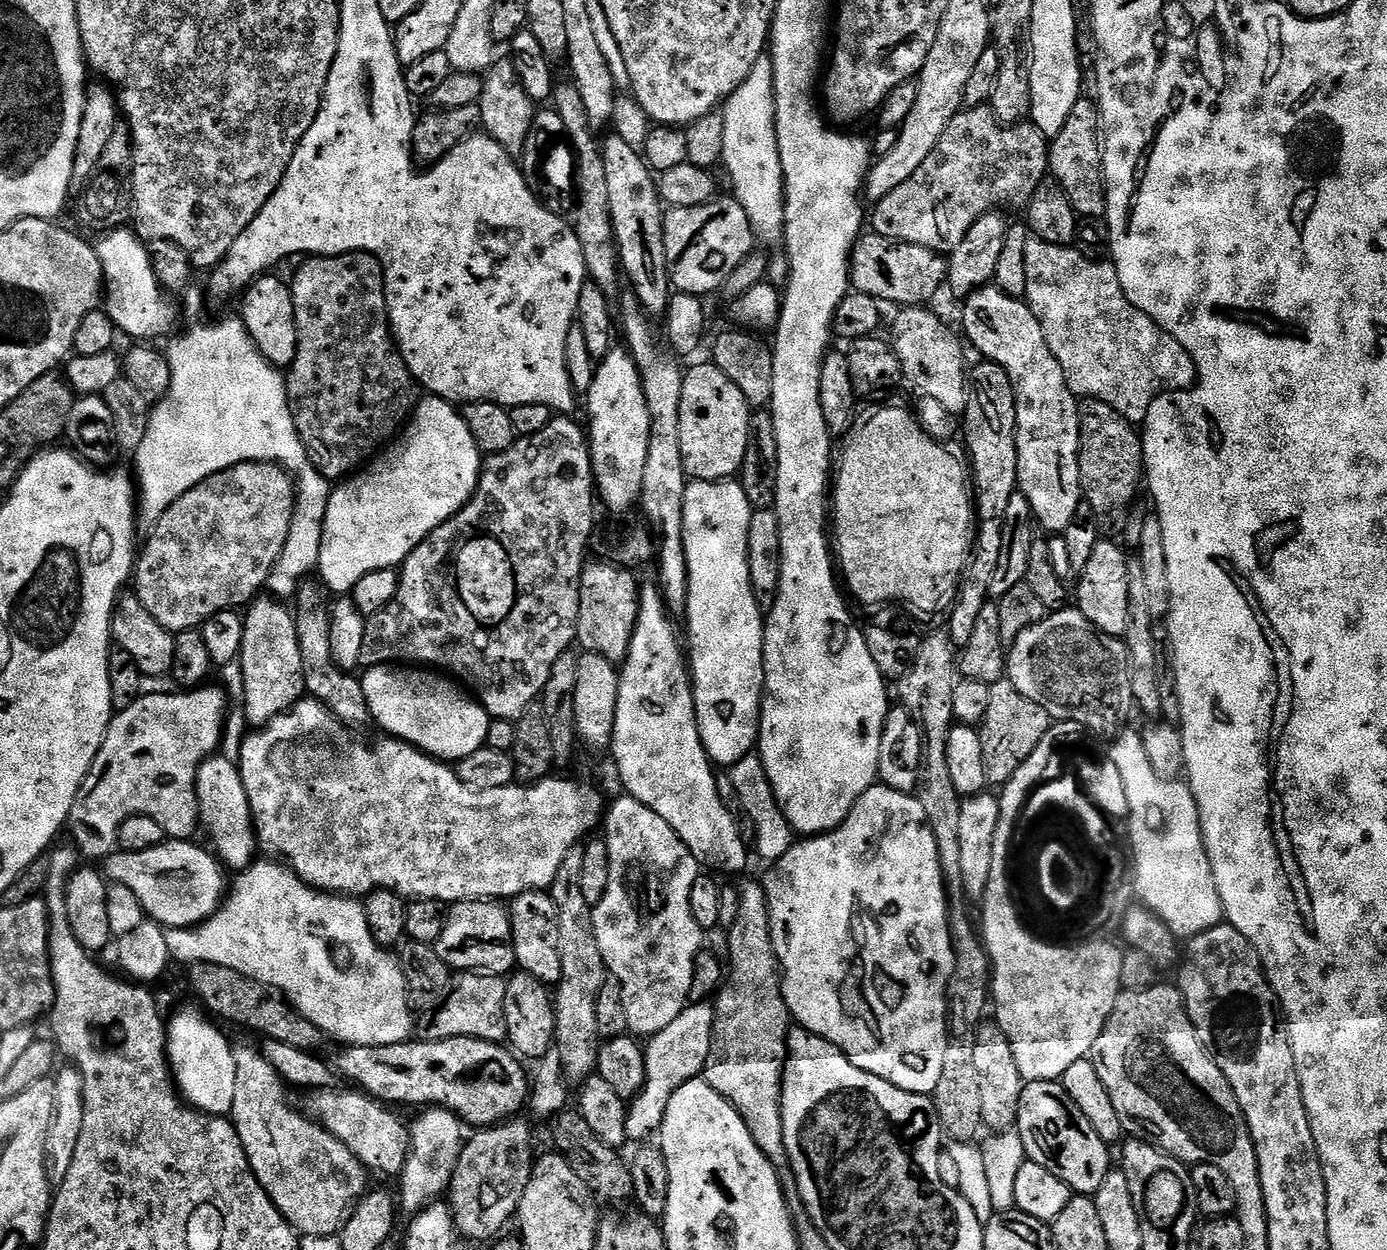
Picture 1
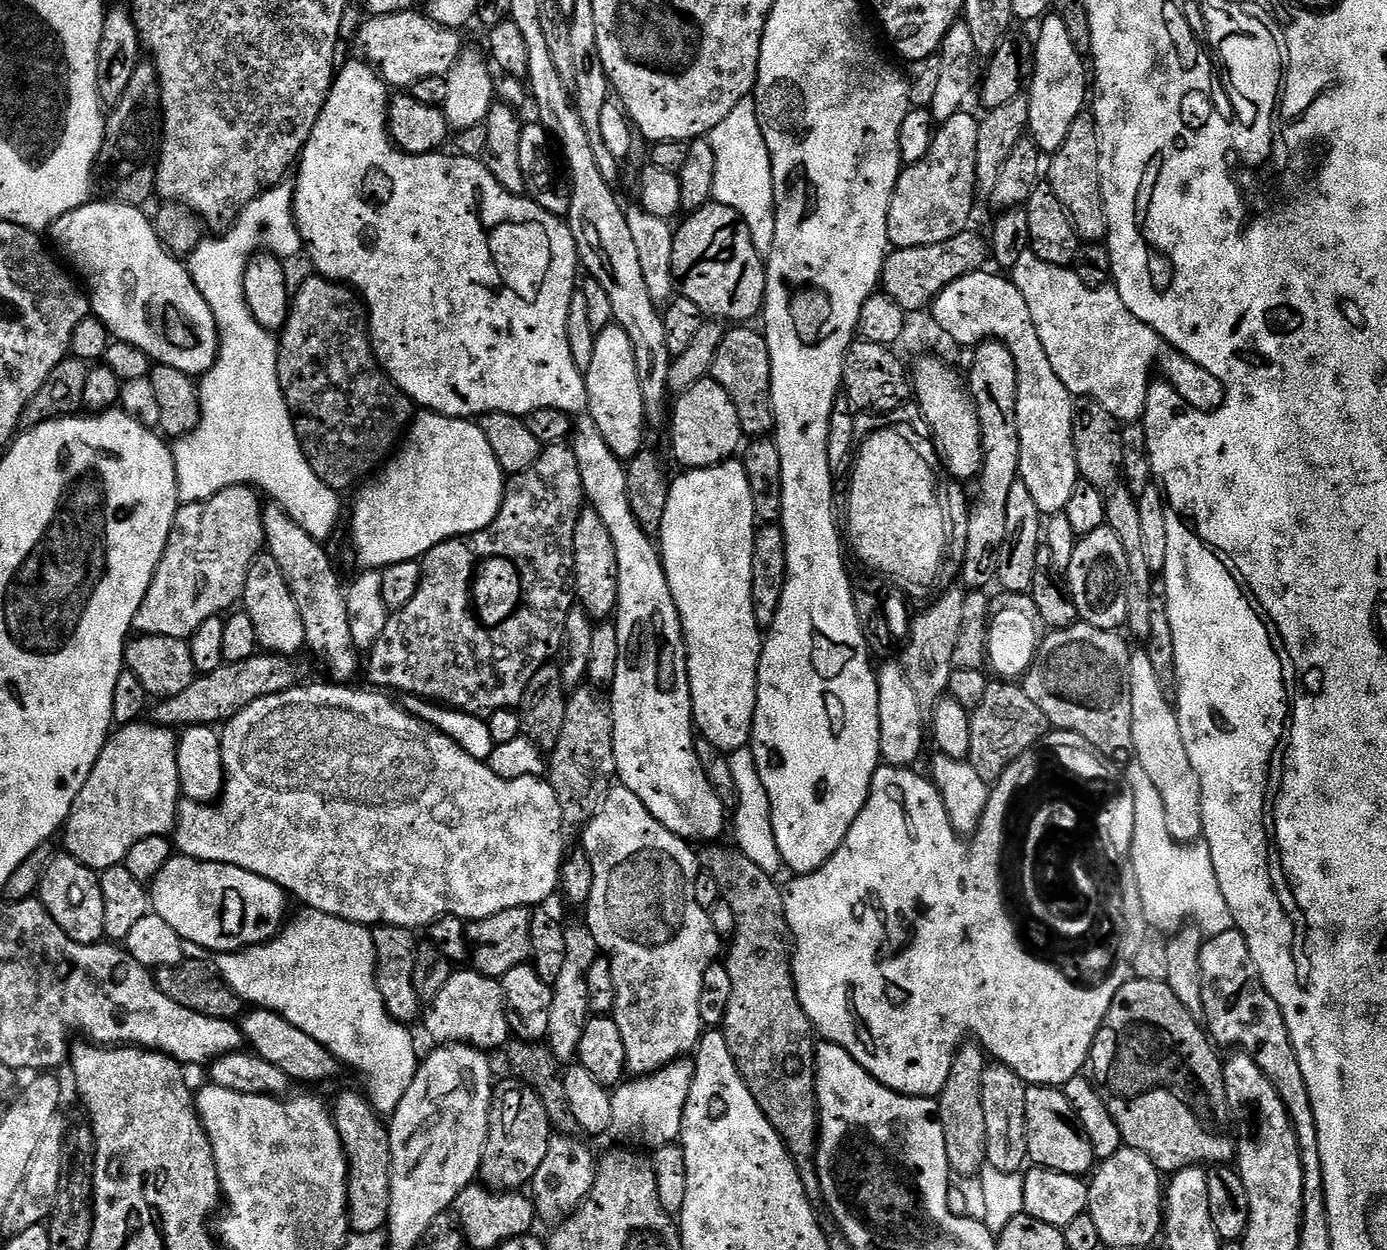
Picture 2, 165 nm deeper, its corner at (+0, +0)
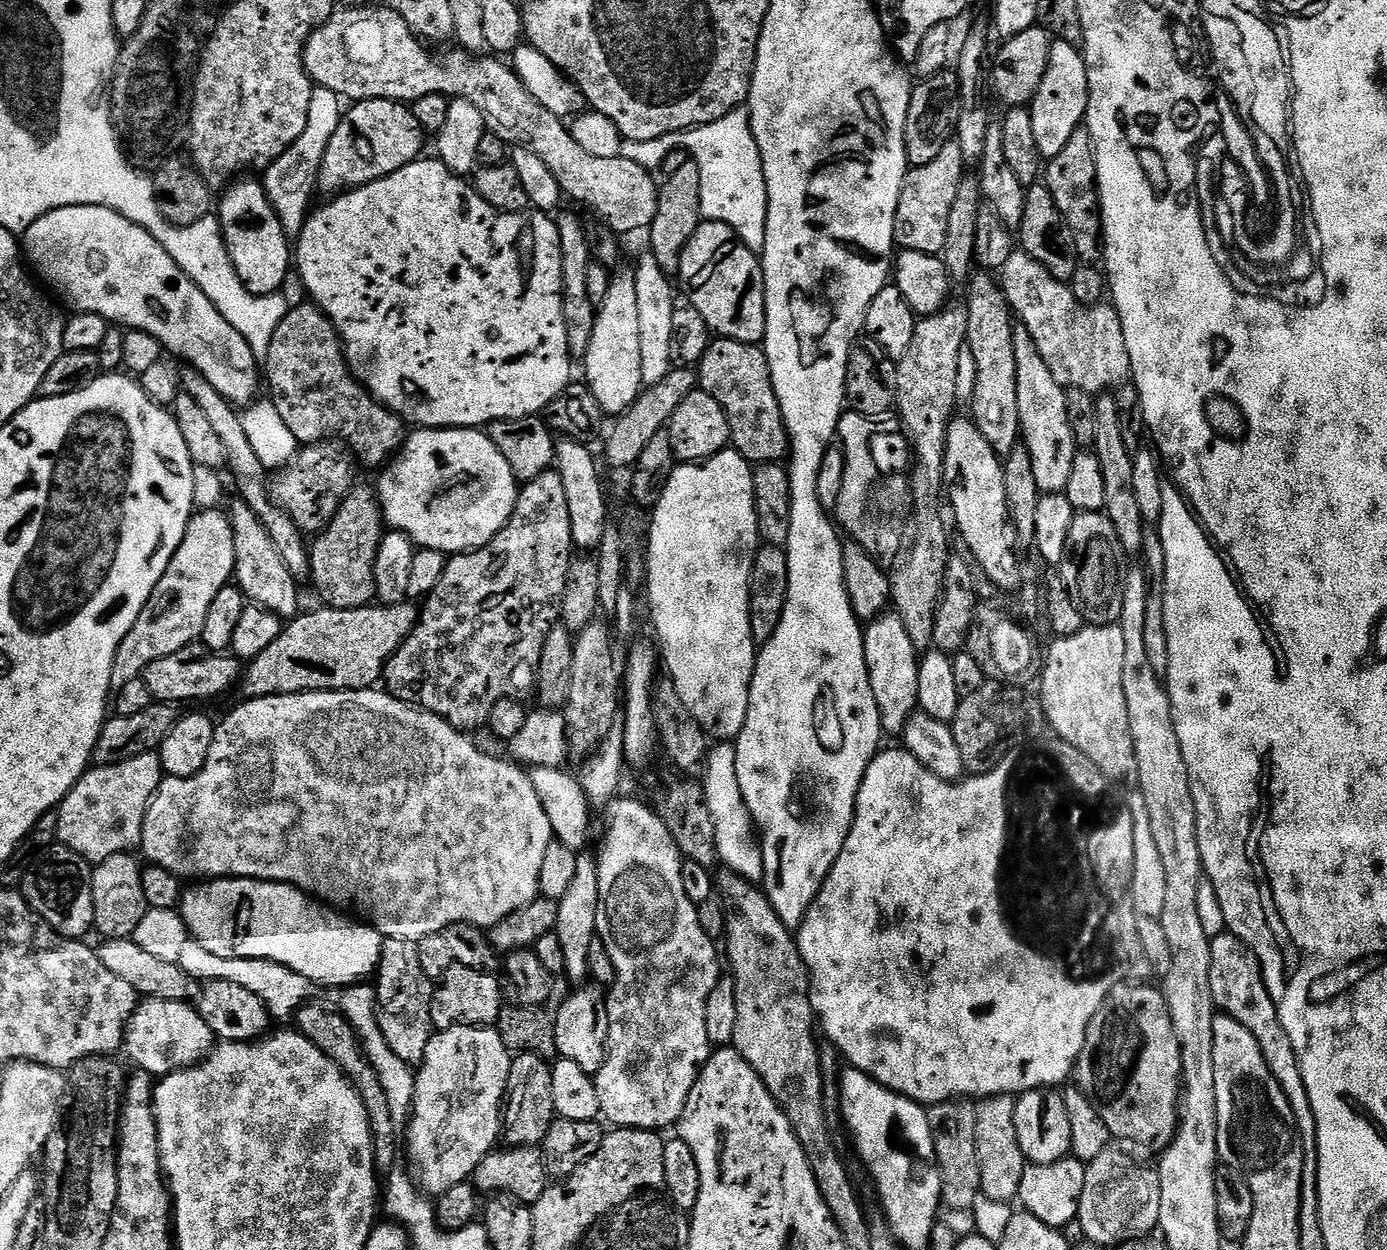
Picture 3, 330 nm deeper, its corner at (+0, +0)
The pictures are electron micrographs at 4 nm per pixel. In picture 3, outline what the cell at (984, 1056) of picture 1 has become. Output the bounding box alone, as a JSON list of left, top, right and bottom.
[974,1096,1026,1204]

